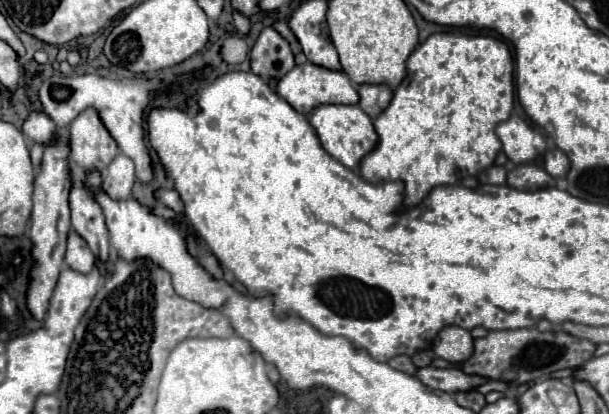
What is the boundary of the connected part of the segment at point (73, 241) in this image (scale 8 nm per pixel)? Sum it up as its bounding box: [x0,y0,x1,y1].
[65,232,95,274]

